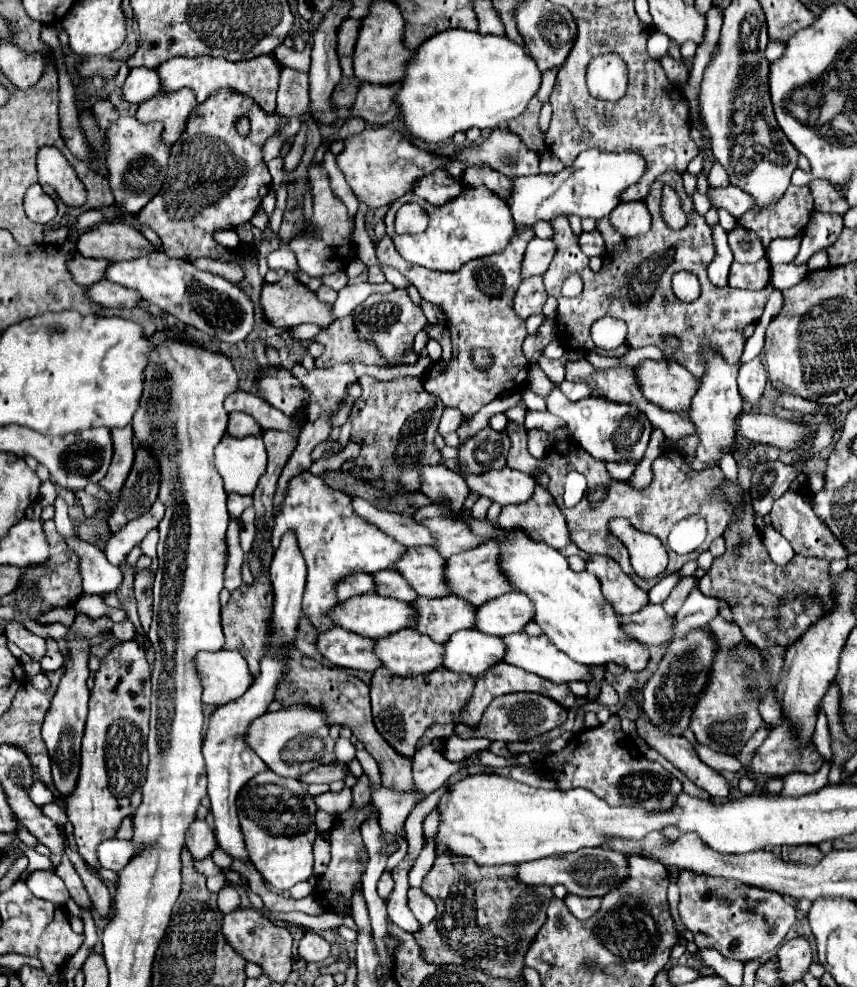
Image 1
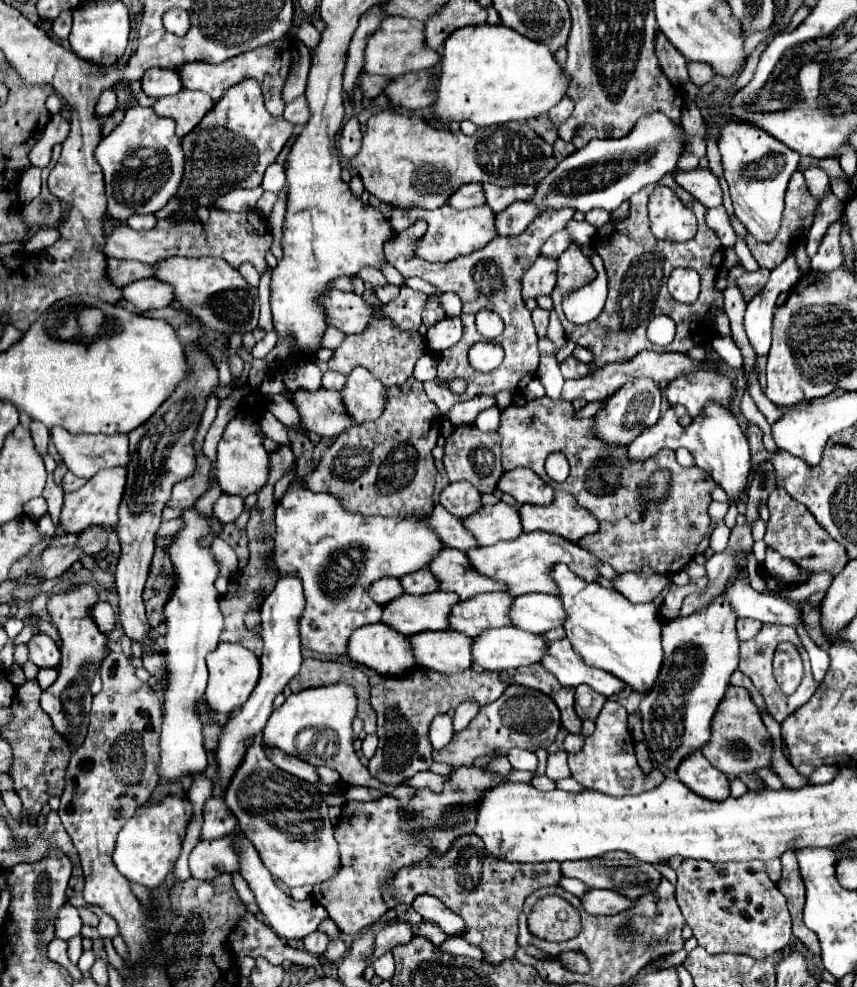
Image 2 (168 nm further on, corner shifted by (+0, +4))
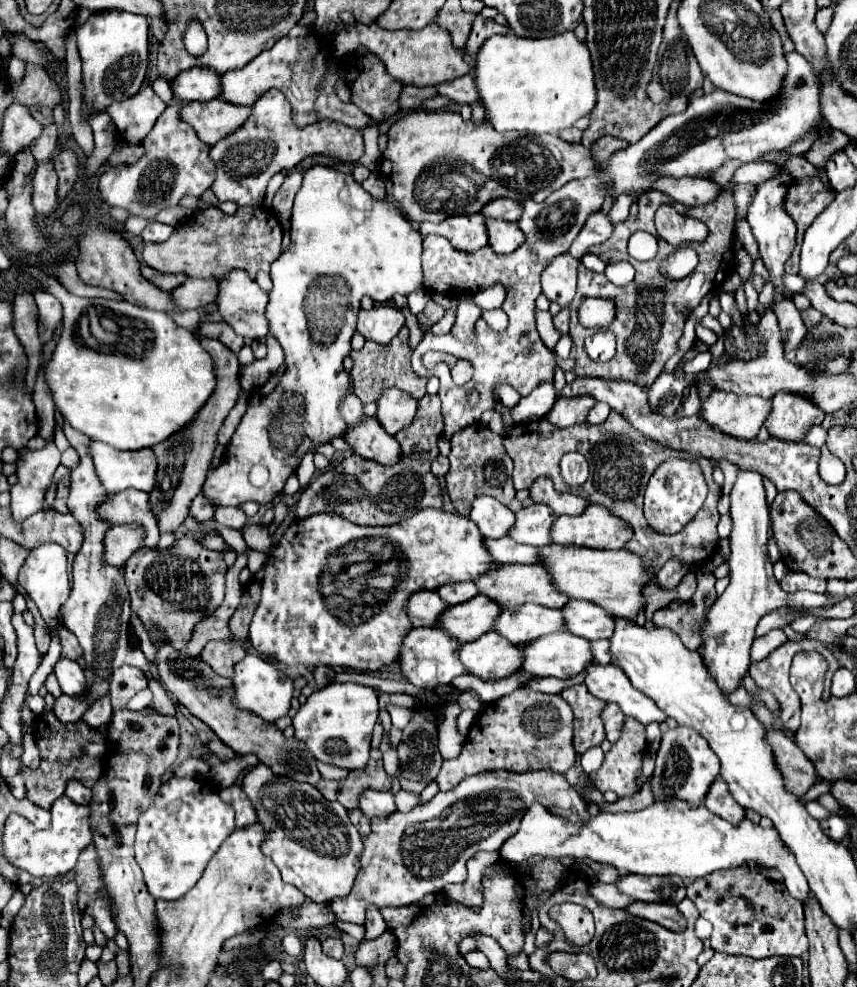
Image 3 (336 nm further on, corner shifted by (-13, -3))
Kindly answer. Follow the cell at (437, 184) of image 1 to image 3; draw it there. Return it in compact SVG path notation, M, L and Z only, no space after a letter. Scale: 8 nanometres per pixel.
M494 199L482 209L482 215L494 217L494 219L506 219L506 221L518 221L520 219L520 203L514 199Z

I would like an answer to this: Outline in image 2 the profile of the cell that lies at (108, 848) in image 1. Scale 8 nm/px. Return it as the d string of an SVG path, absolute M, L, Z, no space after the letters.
M167 796L161 804L141 808L117 836L117 846L113 850L113 864L117 866L117 870L125 878L143 884L145 888L157 888L159 884L163 884L181 852L181 836L191 820L191 814L191 804L177 796Z

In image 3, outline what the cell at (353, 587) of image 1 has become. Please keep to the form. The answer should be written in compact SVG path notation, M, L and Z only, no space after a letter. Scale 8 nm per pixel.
M418 591L408 599L408 617L414 627L436 627L448 603L436 591Z

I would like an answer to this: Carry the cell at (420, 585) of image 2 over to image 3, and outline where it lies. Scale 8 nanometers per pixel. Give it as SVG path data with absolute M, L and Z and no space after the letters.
M450 583L450 585L440 587L438 591L440 591L440 597L448 605L458 605L458 603L464 603L464 601L468 601L468 599L478 595L476 583Z

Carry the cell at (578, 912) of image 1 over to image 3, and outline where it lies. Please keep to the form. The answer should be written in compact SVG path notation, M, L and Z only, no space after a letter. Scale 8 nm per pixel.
M636 901L626 911L632 913L632 915L638 915L642 919L660 923L662 927L672 929L672 931L684 931L684 927L686 927L686 919L680 915L678 907L670 905L670 903L644 903L644 901Z

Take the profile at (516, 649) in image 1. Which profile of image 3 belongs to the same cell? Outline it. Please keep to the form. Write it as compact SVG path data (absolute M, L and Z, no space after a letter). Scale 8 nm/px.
M588 663L584 673L586 673L584 683L592 695L608 703L616 703L624 711L624 715L634 717L642 725L664 723L668 719L664 711L660 711L648 695L632 687L628 675L624 675L620 667Z

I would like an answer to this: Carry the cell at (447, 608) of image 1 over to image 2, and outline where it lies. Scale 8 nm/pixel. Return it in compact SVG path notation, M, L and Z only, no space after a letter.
M489 592L473 596L471 600L459 600L451 608L449 628L473 638L481 630L509 626L509 606L511 596L507 596L505 592Z

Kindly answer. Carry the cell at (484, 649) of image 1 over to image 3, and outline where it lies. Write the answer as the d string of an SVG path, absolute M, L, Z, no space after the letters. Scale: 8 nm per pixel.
M570 631L544 635L536 641L524 645L526 661L524 671L538 677L558 677L570 679L584 671L584 667L594 659L590 641L570 635Z

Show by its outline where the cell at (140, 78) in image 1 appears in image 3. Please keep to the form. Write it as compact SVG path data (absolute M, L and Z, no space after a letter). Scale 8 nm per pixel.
M194 67L172 79L174 97L180 101L208 101L220 97L220 75L210 67Z

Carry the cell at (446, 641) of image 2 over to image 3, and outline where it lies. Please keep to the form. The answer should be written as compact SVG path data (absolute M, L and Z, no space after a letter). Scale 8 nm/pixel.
M488 631L480 639L464 643L460 647L460 659L472 675L488 681L504 679L520 671L524 665L524 651L520 645L500 637L500 633Z

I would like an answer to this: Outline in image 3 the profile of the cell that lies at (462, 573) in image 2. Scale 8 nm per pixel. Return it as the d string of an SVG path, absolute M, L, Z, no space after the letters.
M504 565L496 571L488 571L480 575L474 583L480 593L488 595L498 605L502 603L502 607L520 607L524 603L538 603L544 607L560 609L564 607L564 603L570 601L568 595L560 595L560 591L552 587L552 581L548 579L548 571L544 571L544 567L540 565Z

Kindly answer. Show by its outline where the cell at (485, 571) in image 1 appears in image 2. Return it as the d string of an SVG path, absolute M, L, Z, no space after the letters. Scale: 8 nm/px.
M549 532L521 534L519 538L509 540L509 542L503 540L503 542L497 542L493 546L487 546L487 548L471 548L471 552L467 552L467 558L471 560L471 566L475 566L475 572L479 572L481 576L491 576L493 580L507 584L505 592L513 598L527 594L527 592L557 594L557 586L549 578L551 564L557 564L557 562L567 564L577 576L581 576L585 580L597 578L597 570L595 570L597 558L593 554L589 554L587 550L579 548L573 542L567 542L561 536L549 534Z

